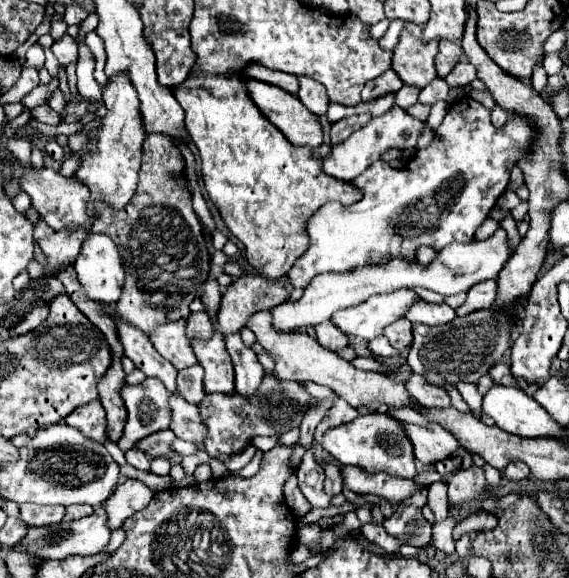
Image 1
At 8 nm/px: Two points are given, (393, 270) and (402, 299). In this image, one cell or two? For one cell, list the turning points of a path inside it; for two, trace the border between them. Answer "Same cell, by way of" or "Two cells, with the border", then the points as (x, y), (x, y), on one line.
Two cells, with the border (330, 320), (336, 311), (358, 306), (374, 295), (388, 294), (398, 291), (398, 289), (413, 288)

